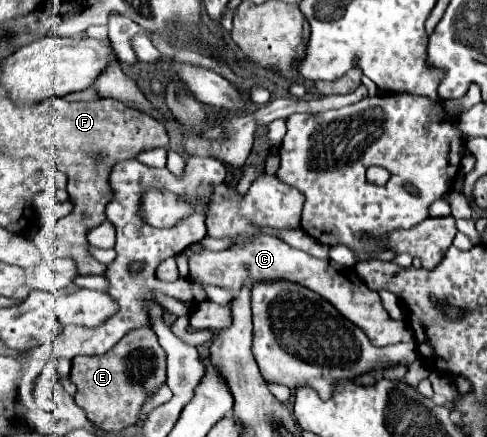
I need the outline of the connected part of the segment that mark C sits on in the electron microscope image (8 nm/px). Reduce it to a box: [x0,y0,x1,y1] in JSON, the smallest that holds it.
[190,234,414,346]

